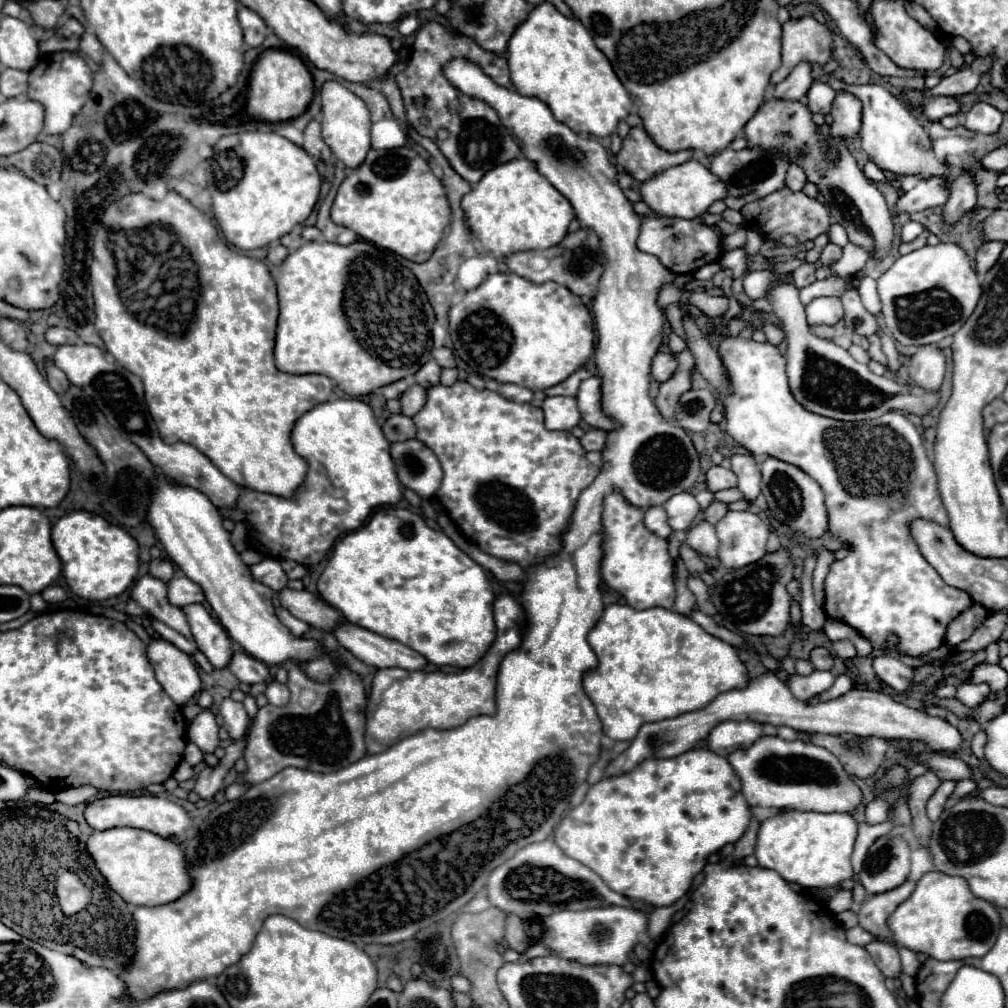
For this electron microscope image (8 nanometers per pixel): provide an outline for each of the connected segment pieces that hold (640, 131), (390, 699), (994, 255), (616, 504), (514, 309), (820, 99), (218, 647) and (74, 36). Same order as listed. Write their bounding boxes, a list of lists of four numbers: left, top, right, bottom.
[[616,126,694,182],[366,596,526,752],[976,242,1004,274],[602,490,674,608],[448,272,594,390],[808,82,836,114],[182,604,234,668],[40,18,84,52]]

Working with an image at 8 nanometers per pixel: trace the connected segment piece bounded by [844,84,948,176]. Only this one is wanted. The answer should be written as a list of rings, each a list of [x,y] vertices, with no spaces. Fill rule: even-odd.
[[[846,84],[844,92],[854,94],[862,102],[860,140],[864,150],[872,156],[874,164],[878,164],[882,170],[892,170],[894,174],[934,176],[948,172],[948,164],[934,156],[926,130],[894,94],[876,84]]]

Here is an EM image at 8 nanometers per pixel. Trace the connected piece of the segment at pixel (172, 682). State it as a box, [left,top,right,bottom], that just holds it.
[148,640,200,706]

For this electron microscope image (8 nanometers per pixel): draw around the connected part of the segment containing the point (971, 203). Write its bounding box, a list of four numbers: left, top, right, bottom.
[942,172,976,224]

